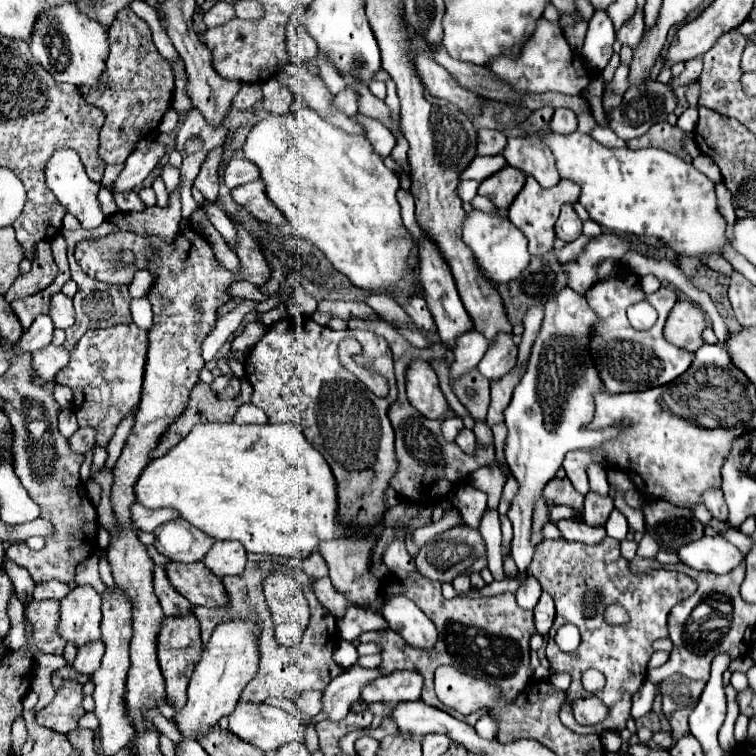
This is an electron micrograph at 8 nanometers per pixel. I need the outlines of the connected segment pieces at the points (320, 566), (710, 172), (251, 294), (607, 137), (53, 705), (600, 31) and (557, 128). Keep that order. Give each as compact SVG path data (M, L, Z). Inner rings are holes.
M320 552L310 554L306 560L298 562L298 566L296 566L296 568L298 568L298 570L302 570L302 572L306 572L306 574L310 574L310 576L314 576L314 578L328 576L328 566L326 566L326 560L322 558L322 554L320 554Z
M700 154L700 156L696 156L696 158L692 160L692 164L694 164L694 168L698 168L700 172L704 172L712 182L720 182L720 180L722 180L720 170L718 170L718 166L714 164L714 160L710 160L710 156Z
M244 282L232 286L232 296L250 298L250 300L256 300L256 302L264 302L264 300L268 299L264 294L262 294L262 292L260 292L260 290L252 288L252 284L244 284Z
M596 125L594 132L592 132L592 138L598 140L600 144L604 144L604 146L614 146L614 148L622 148L622 146L626 146L626 142L618 137L609 127Z
M64 680L60 690L56 690L54 700L38 714L36 724L60 734L76 730L80 716L84 716L82 698L82 684L76 680Z
M594 10L594 16L588 22L586 40L582 46L582 58L586 60L592 72L600 74L606 68L612 56L614 40L616 40L616 32L606 10Z
M556 108L552 120L550 120L550 130L556 134L572 134L578 126L576 114L568 108Z

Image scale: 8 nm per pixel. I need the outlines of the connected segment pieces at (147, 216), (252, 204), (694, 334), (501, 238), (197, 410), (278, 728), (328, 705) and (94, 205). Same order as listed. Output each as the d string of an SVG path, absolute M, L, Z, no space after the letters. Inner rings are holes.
M182 178L178 182L178 188L170 194L168 206L160 208L160 206L152 206L146 208L144 212L134 212L132 214L124 214L124 226L126 230L134 230L136 234L144 234L144 236L160 236L166 240L172 240L180 228L180 188L182 188Z
M254 180L254 182L248 182L246 186L234 188L232 196L254 218L264 220L268 224L274 224L280 230L288 228L288 222L282 216L282 212L278 208L274 208L274 202L270 202L270 198L266 196L266 184L262 180Z
M684 300L684 302L676 302L676 306L672 308L666 320L664 336L674 346L680 346L688 352L696 352L704 344L702 340L704 328L706 328L704 312L696 304Z
M482 210L468 212L462 222L462 236L464 236L464 242L472 248L474 256L478 260L478 266L484 270L488 280L492 280L494 284L510 282L510 280L518 278L530 262L528 240L524 236L524 232L520 228L516 228L508 220L508 216L504 216L500 212L482 212Z
M242 378L242 392L234 400L222 400L216 394L212 394L210 386L204 382L198 382L190 394L190 404L186 412L168 428L168 432L162 436L158 448L152 452L154 458L160 458L168 454L170 448L174 448L184 436L190 434L190 430L196 424L204 422L232 422L232 416L242 404L248 404L252 396L250 382Z
M238 702L236 710L228 716L228 720L230 720L230 732L234 732L236 738L258 746L266 754L278 750L288 742L300 744L300 732L298 740L290 738L294 736L296 726L300 730L300 722L282 708Z
M352 666L336 676L322 694L322 712L328 720L342 720L350 712L350 704L360 700L360 690L374 678L378 678L378 668L366 670L360 666Z
M62 149L54 152L54 156L46 164L44 176L46 176L46 186L54 192L54 196L58 198L58 202L62 206L66 206L66 210L80 220L80 226L84 230L94 230L94 228L98 228L106 220L106 216L102 216L100 204L98 204L98 198L96 198L100 186L94 184L86 176L85 168L80 157L74 150Z

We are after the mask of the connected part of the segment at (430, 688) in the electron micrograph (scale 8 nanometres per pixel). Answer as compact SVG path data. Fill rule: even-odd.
M414 572L408 578L408 586L404 586L404 582L394 576L388 576L384 580L384 584L388 584L388 588L394 588L394 594L406 594L408 598L412 598L418 604L418 608L434 622L438 636L440 636L440 644L430 650L416 650L408 642L400 640L400 634L392 629L361 634L359 640L362 643L380 642L378 644L381 647L382 664L378 668L380 668L382 676L388 676L396 670L420 672L424 676L422 700L436 708L444 706L434 694L434 670L442 664L454 666L456 670L462 670L476 678L482 678L488 684L500 686L500 690L502 690L500 696L506 700L512 700L514 696L518 696L518 692L522 692L522 688L526 688L526 684L532 676L528 642L530 642L530 636L536 634L536 628L534 628L532 612L518 608L515 594L504 592L498 596L476 596L476 598L456 596L452 600L446 600L442 596L440 584L434 580L426 580L418 572ZM482 630L490 632L492 636L508 638L508 640L482 640L482 636L478 636L478 632L482 632Z

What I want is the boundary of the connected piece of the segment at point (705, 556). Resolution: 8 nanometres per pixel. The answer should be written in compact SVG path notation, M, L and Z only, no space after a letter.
M704 536L694 544L686 544L678 550L678 556L690 568L716 574L726 574L744 560L744 554L720 536Z

